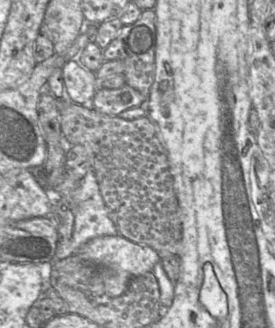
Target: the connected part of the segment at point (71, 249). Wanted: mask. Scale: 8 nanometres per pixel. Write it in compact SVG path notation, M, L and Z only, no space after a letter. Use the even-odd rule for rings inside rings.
M89 170L79 182L79 203L74 208L72 237L66 243L57 242L53 261L77 254L89 240L107 235L118 235L118 231L108 216L96 175Z

